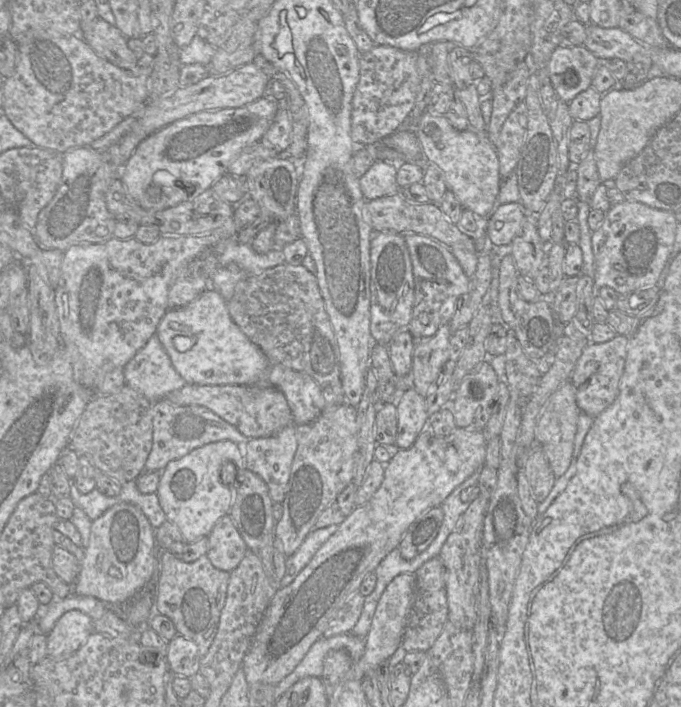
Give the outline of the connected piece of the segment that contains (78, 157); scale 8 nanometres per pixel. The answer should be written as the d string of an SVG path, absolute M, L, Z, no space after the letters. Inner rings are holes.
M78 147L63 154L61 183L53 199L38 214L33 234L39 246L45 250L58 249L65 252L72 245L104 243L114 237L116 218L108 211L105 195L114 178L119 178L110 163L104 160L104 152L89 147Z

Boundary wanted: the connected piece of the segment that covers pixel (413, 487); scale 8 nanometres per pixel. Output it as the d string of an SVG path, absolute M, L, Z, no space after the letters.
M456 427L447 436L437 436L429 428L425 428L417 437L413 445L408 449L399 449L392 447L391 460L385 464L384 479L380 487L373 494L371 499L365 504L356 506L350 515L338 526L337 530L327 539L327 541L318 549L313 555L308 564L299 572L292 583L286 587L280 588L272 597L263 618L260 622L258 630L254 639L245 654L242 661L242 668L248 684L257 682L277 685L284 677L290 674L295 667L300 663L306 655L310 647L316 640L322 637L323 631L327 627L329 621L335 616L337 611L342 607L345 601L359 590L363 579L370 573L374 572L379 563L395 548L398 548L402 537L408 528L414 523L422 514L433 507L440 506L445 498L462 482L464 482L476 470L480 470L485 465L487 441L481 430L467 430Z

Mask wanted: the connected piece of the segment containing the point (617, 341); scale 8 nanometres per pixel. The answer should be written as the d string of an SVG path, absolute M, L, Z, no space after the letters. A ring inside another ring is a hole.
M616 335L603 342L590 342L576 362L571 375L579 409L591 417L598 416L609 407L619 393L620 379L624 373L629 336Z

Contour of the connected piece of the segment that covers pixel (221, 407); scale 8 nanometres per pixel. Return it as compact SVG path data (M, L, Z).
M185 384L165 398L181 406L204 406L235 426L248 439L268 437L293 423L289 404L284 394L271 385L195 385Z

